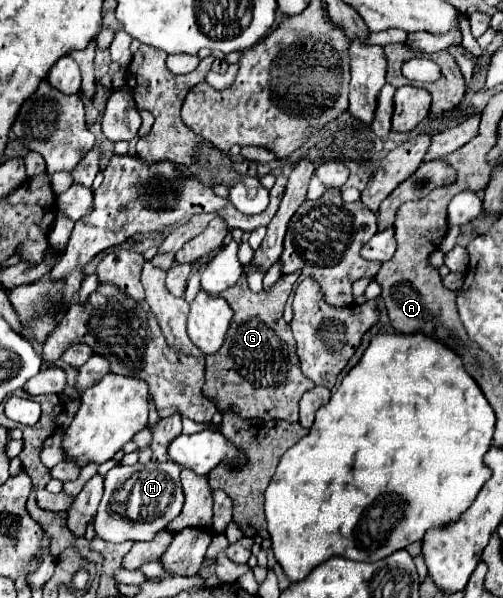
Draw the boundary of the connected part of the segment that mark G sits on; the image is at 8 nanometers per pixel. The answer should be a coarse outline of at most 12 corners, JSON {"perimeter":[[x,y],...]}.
{"perimeter":[[298,273],[254,293],[234,311],[202,395],[220,413],[298,421],[314,383],[282,319]]}

